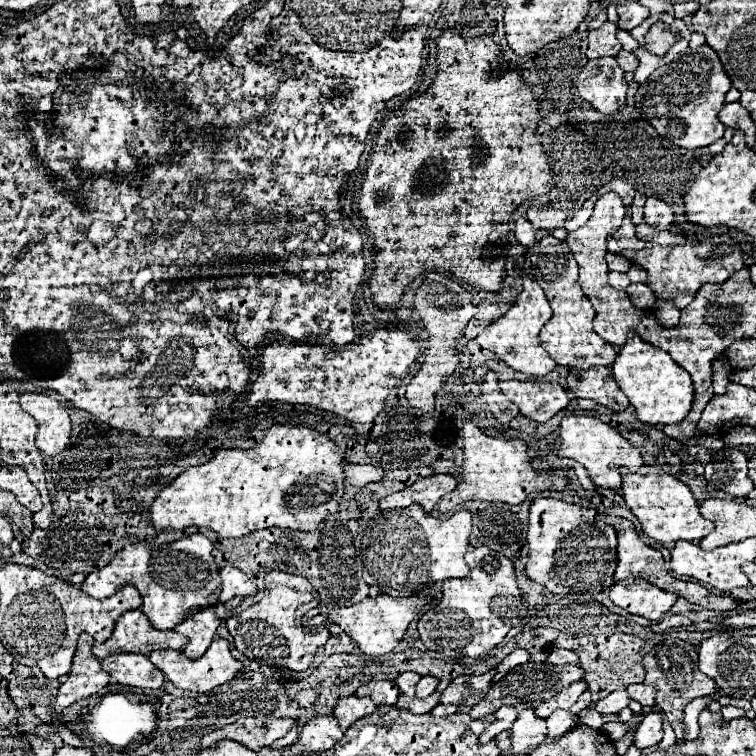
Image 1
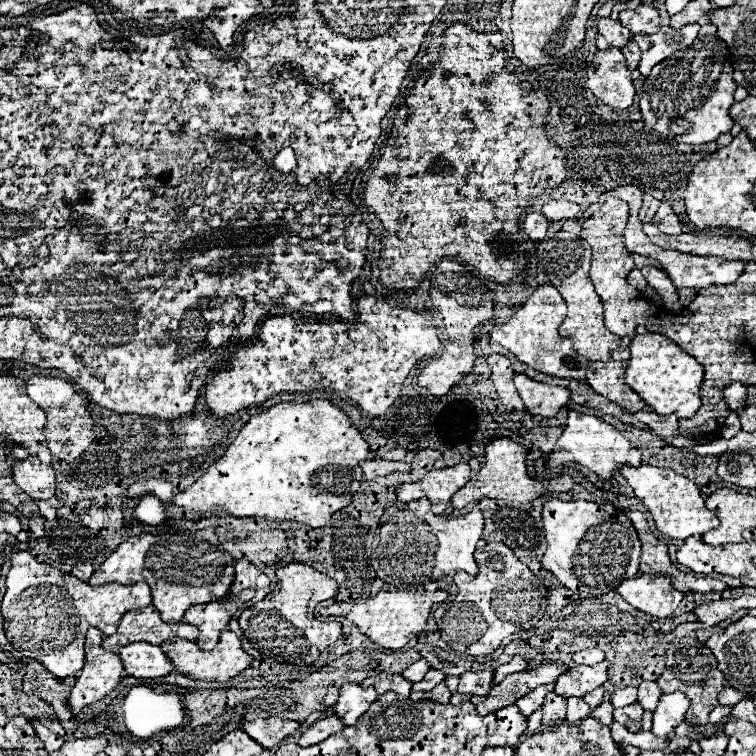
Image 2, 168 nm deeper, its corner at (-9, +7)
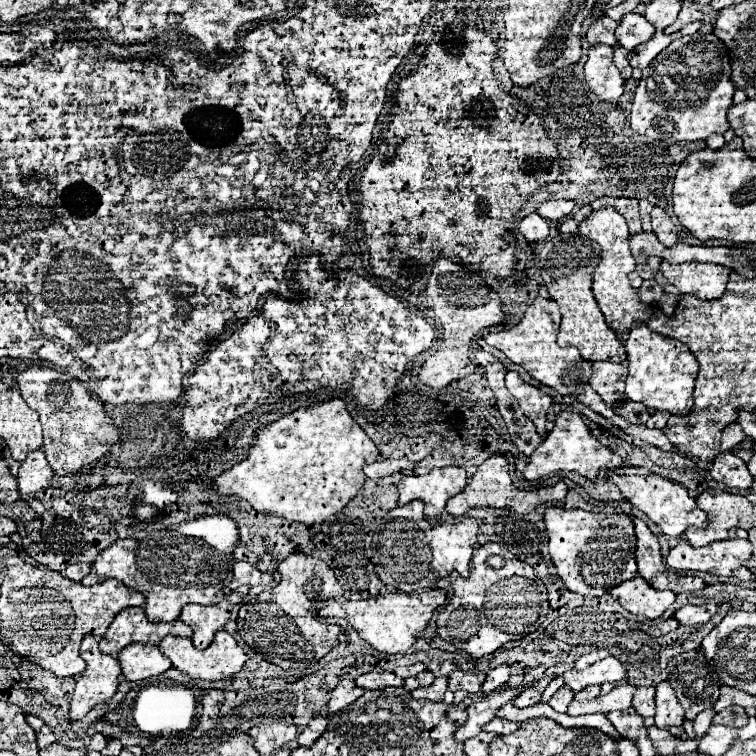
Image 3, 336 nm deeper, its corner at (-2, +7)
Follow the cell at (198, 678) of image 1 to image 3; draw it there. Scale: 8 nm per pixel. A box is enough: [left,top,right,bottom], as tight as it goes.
[160,630,248,680]

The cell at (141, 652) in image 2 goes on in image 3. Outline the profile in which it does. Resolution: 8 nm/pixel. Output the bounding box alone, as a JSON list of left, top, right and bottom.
[118,644,172,680]

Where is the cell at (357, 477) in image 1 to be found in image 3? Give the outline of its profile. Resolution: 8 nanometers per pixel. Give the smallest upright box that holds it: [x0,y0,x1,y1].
[363,458,415,479]

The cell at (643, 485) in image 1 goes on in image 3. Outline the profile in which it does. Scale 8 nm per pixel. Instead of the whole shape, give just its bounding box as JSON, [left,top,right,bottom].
[610,474,708,536]

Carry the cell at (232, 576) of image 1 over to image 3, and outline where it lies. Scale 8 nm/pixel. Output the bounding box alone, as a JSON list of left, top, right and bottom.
[230,562,262,588]

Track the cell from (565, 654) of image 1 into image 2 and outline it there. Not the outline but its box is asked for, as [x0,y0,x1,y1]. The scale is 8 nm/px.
[573,648,605,664]

